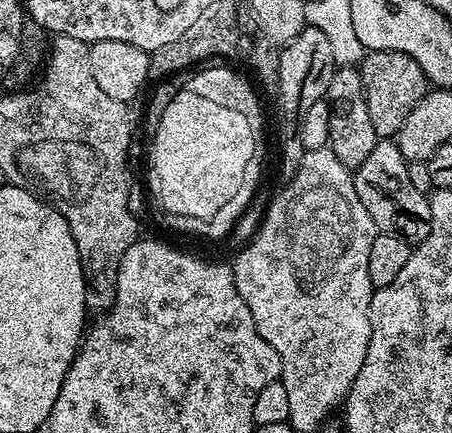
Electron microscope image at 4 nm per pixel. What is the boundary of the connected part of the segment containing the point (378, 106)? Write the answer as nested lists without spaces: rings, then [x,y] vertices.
[[[372,50],[364,53],[359,71],[365,104],[369,104],[369,120],[373,120],[373,132],[380,139],[394,139],[401,124],[405,124],[405,116],[413,112],[429,89],[425,72],[421,72],[421,64],[417,64],[413,56],[405,56],[405,52]]]

